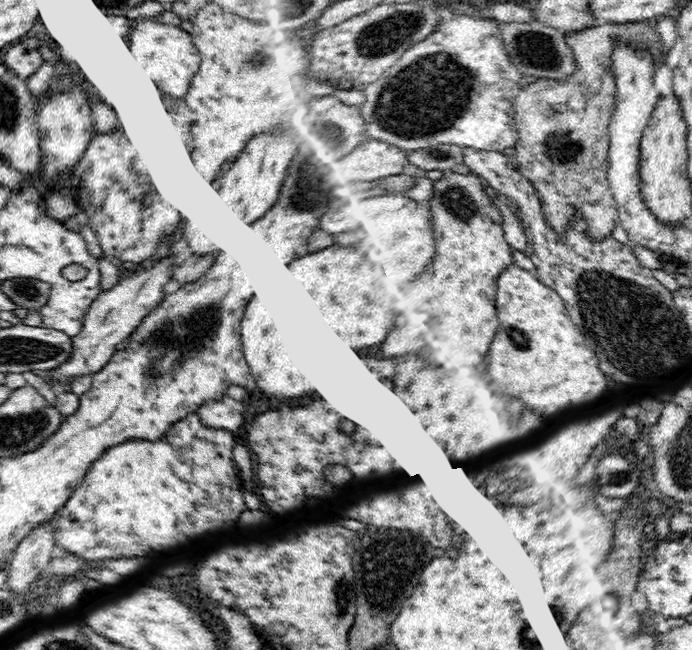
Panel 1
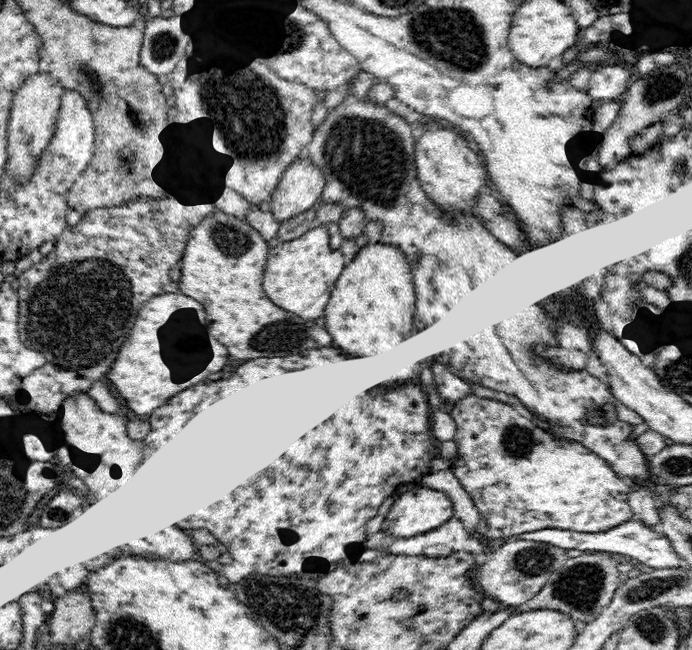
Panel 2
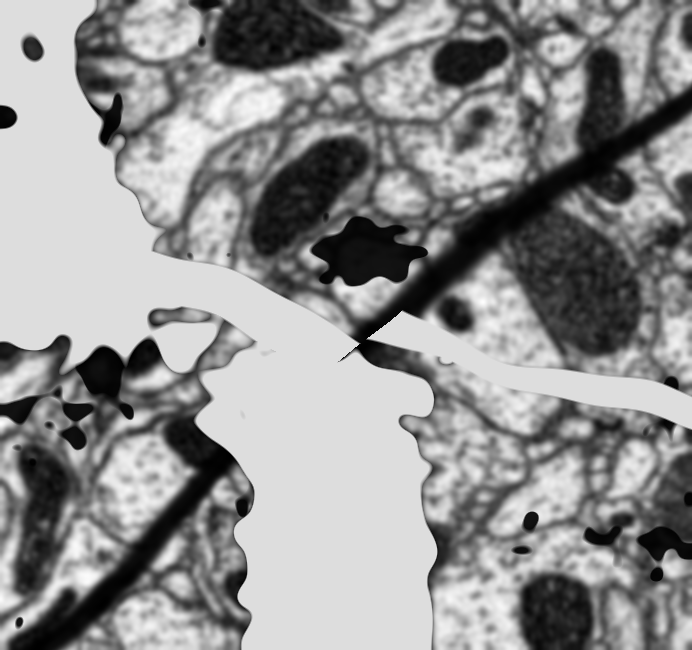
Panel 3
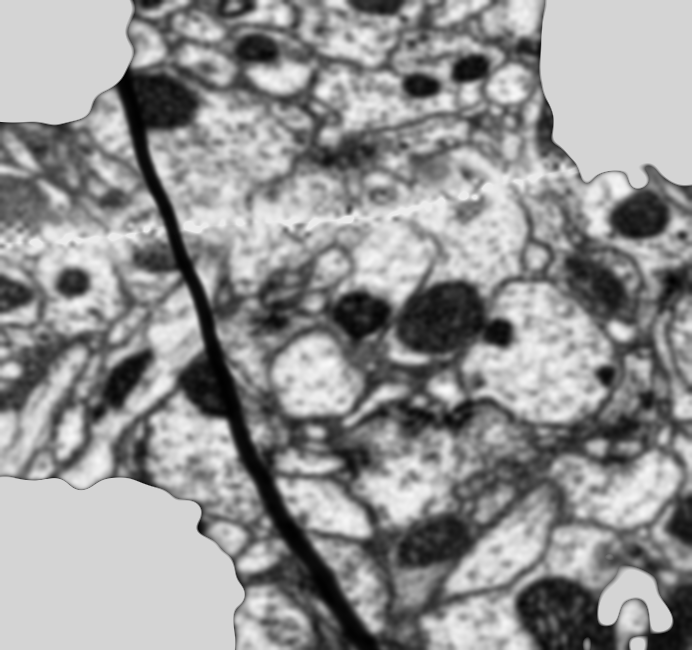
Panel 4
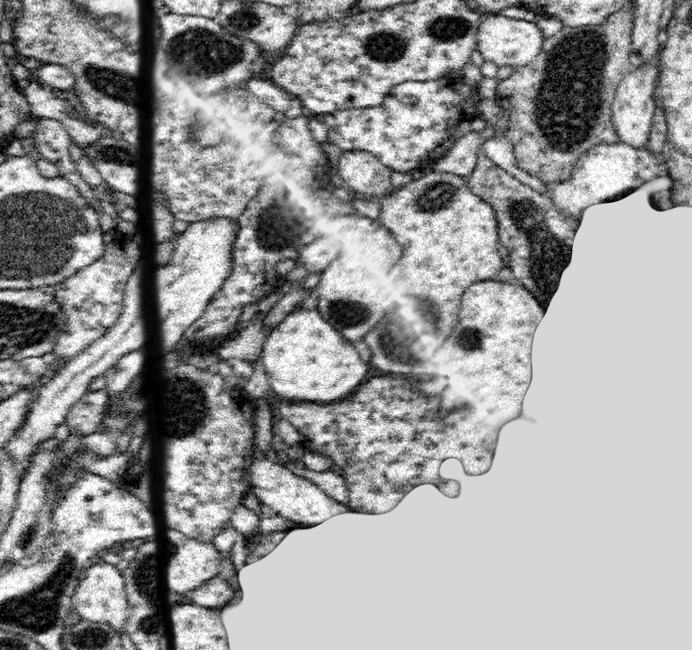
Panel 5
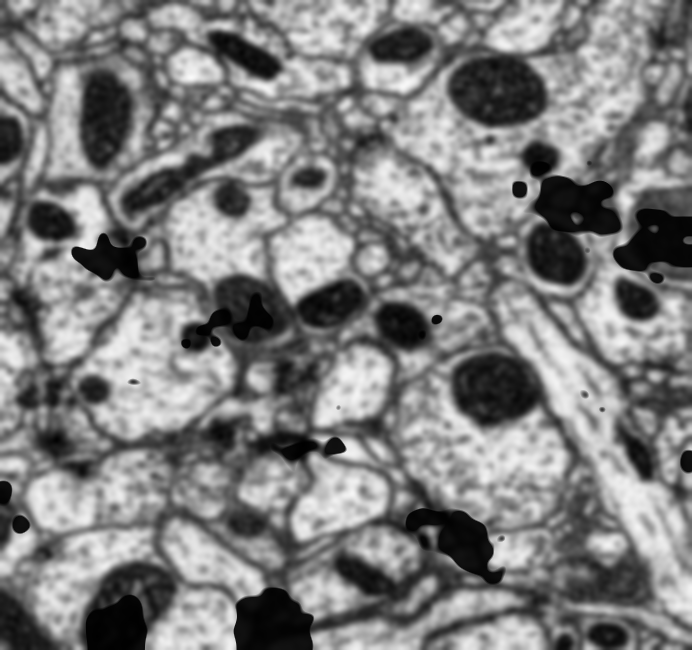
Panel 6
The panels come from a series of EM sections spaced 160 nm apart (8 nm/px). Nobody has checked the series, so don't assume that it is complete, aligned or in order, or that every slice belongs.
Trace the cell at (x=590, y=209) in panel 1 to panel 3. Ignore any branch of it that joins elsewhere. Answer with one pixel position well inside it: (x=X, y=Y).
(x=585, y=115)

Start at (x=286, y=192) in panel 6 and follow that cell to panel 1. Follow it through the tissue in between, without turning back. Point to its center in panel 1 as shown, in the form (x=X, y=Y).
(x=374, y=160)

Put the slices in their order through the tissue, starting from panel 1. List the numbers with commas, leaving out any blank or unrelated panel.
1, 2, 3, 5, 4, 6

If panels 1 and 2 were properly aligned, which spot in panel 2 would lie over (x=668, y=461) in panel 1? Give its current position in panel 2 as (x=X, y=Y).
(x=23, y=502)

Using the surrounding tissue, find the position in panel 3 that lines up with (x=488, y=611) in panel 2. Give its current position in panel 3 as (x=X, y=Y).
(x=179, y=581)

